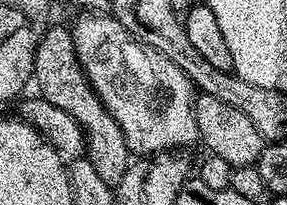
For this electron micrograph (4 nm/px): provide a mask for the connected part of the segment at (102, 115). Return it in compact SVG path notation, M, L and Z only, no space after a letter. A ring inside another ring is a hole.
M47 25L46 35L40 40L34 57L33 81L38 82L37 93L48 100L48 104L56 104L56 108L72 116L76 124L86 137L85 157L89 158L92 168L104 180L104 184L116 187L120 180L124 180L124 172L130 167L132 152L124 140L124 132L120 132L120 124L104 108L100 96L90 86L86 73L82 71L82 65L78 62L76 48L74 47L71 27Z

